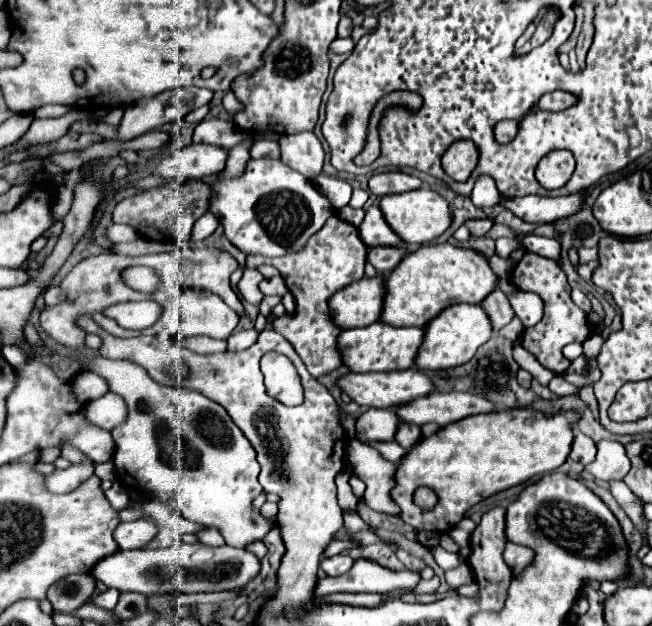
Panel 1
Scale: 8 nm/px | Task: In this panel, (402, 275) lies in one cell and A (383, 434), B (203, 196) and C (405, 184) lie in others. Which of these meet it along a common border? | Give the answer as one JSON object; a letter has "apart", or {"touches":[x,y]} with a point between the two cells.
{"A":"apart","B":"apart","C":"apart"}

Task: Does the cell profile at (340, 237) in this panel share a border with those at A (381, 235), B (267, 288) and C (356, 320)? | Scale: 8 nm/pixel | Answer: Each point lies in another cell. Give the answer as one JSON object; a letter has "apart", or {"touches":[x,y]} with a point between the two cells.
{"A":{"touches":[360,236]},"B":{"touches":[284,281]},"C":{"touches":[331,297]}}

